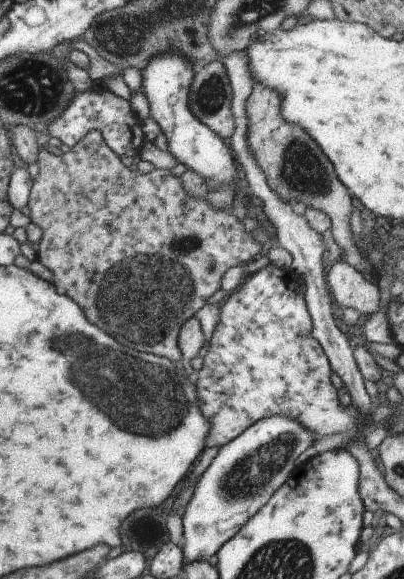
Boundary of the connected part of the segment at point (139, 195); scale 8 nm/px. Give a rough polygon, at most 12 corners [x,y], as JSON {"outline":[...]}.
{"outline":[[98,132],[37,153],[36,259],[114,341],[180,326],[260,251]]}

